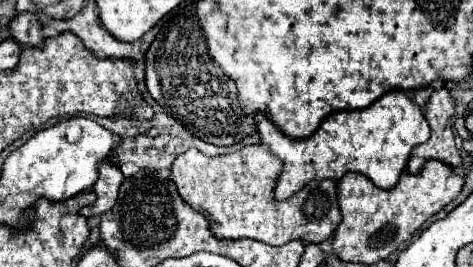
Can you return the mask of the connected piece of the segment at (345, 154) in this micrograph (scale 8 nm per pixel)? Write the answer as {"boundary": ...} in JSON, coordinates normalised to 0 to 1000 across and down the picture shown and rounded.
{"boundary":[[[820,337],[791,390],[765,412],[715,416],[696,431],[651,517],[622,524],[605,509],[562,419],[541,419],[541,494],[550,539],[567,547],[596,614],[600,637],[579,704],[584,749],[605,749],[626,727],[655,674],[719,674],[732,644],[761,644],[778,659],[799,704],[829,704],[858,629],[863,584],[879,539],[892,539],[909,509],[909,472],[892,404],[858,360],[854,337]]]}

